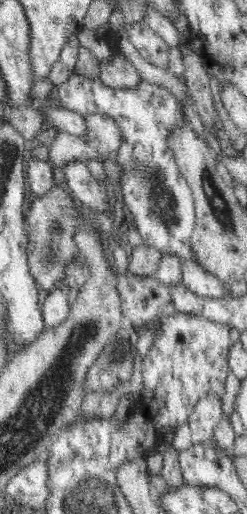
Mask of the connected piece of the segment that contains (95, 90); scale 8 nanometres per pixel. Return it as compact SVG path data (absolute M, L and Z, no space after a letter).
M71 73L58 85L61 106L81 116L101 114L115 120L122 133L122 140L114 159L120 169L177 169L175 156L169 150L167 137L175 127L187 124L175 95L157 84L149 89L109 88L101 89L99 78Z

